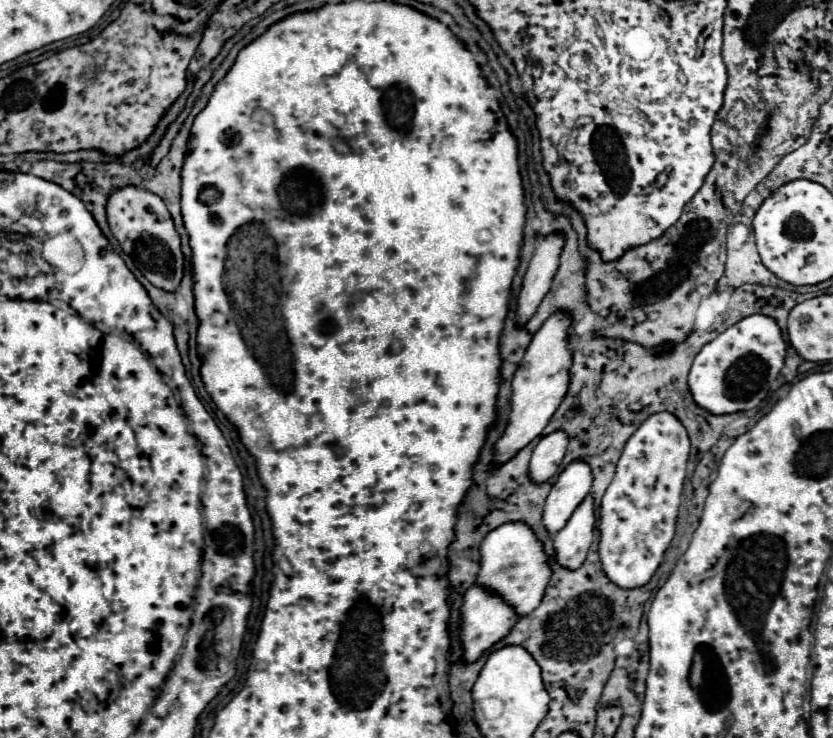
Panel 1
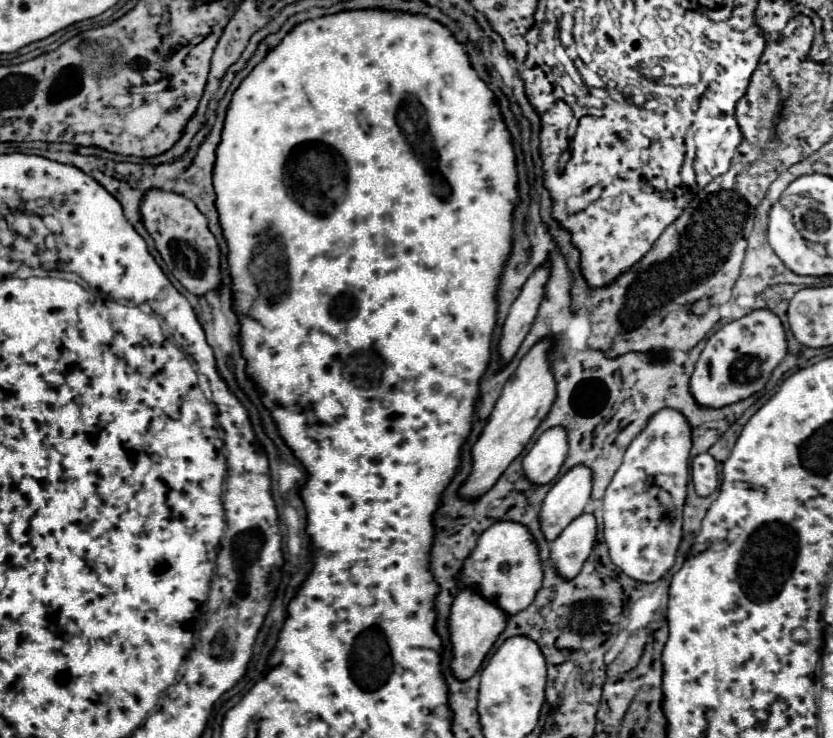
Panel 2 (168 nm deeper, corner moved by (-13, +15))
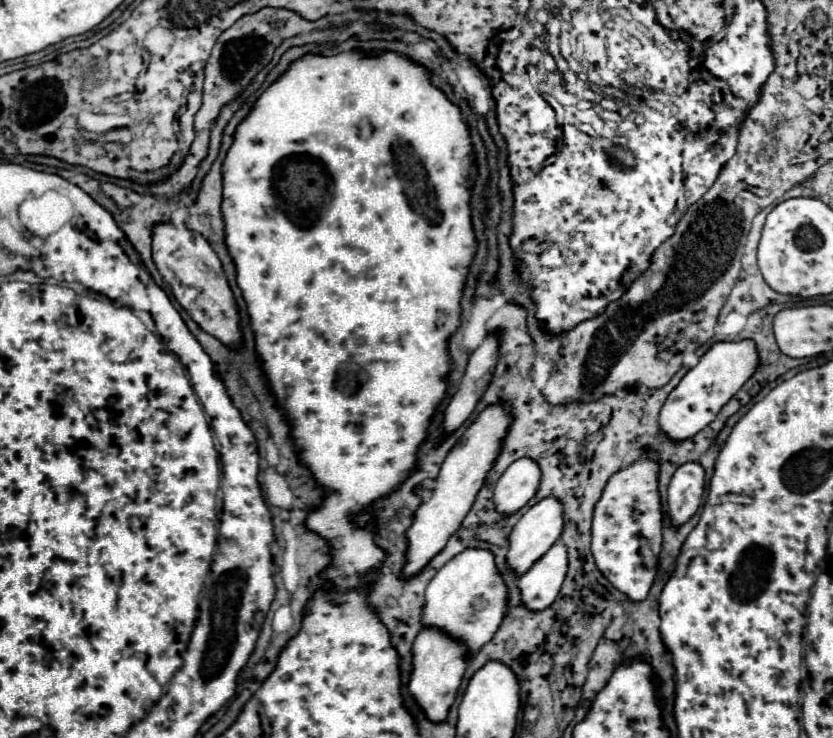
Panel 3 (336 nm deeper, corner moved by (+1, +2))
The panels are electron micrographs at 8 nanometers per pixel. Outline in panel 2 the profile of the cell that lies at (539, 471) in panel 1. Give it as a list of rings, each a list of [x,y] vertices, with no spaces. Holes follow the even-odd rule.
[[[565,427],[547,429],[523,459],[525,477],[537,485],[553,481],[567,457],[567,449],[569,445]]]

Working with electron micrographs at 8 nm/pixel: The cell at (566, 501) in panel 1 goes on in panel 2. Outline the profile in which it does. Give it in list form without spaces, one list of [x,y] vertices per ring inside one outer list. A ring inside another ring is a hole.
[[[585,465],[571,467],[553,489],[547,493],[541,507],[541,529],[547,541],[559,537],[559,533],[585,511],[593,487],[593,473]]]

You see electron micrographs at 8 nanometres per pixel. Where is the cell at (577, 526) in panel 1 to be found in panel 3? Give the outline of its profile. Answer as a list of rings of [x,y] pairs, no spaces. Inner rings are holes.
[[[563,542],[553,544],[545,556],[541,556],[527,574],[517,580],[521,590],[521,602],[525,608],[537,612],[549,608],[567,574],[567,548]]]

